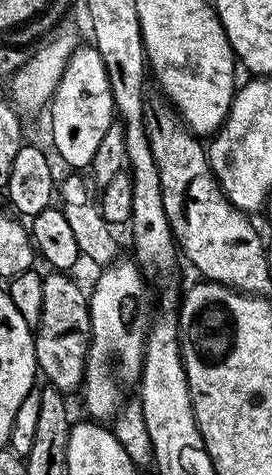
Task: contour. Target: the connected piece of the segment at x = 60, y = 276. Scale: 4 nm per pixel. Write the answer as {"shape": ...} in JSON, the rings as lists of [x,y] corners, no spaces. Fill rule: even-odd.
{"shape":[[[50,271],[43,276],[44,295],[41,298],[40,319],[34,326],[34,354],[36,355],[39,372],[45,376],[47,384],[63,395],[77,392],[81,388],[83,372],[86,369],[87,351],[90,349],[90,303],[87,290],[81,289],[76,282],[62,271]]]}

